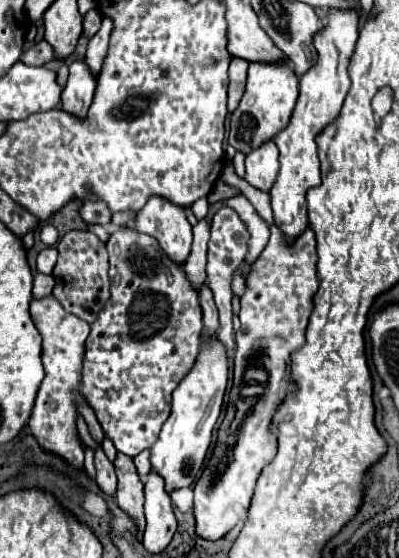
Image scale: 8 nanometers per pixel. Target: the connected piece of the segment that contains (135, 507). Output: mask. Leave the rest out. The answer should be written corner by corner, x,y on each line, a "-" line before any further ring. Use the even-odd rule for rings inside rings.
117,453
115,457
115,469
117,469
117,503
119,507
129,513
137,527
139,527
139,541
143,537
145,529
145,517
143,517
143,483
139,479
137,467
133,463
133,457
127,457
123,453

